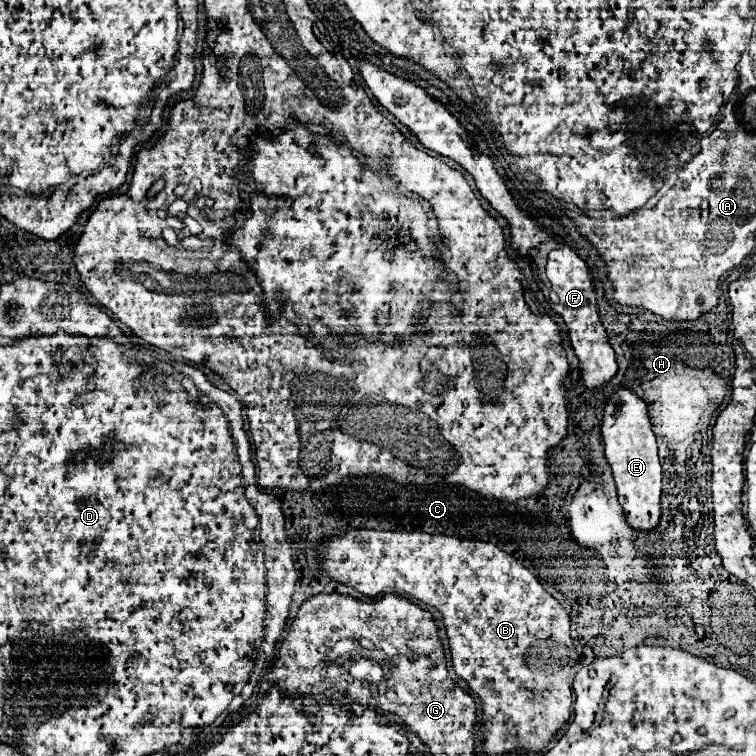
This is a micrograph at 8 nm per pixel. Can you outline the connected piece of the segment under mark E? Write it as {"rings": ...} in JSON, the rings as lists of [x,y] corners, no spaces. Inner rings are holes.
{"rings":[[[617,387],[605,403],[601,435],[605,443],[605,457],[611,465],[617,495],[633,529],[651,531],[659,523],[661,515],[661,463],[657,457],[657,441],[653,425],[649,421],[649,411],[645,399],[635,395],[627,387]],[[615,399],[621,403],[619,413],[615,413]]]}

